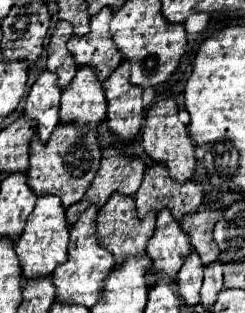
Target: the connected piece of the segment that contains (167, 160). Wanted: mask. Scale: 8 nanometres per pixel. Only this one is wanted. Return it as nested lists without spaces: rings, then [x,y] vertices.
[[[173,95],[159,97],[145,115],[141,143],[153,161],[161,161],[169,167],[169,173],[175,181],[187,181],[193,177],[193,171],[195,171],[195,145],[191,141],[187,125],[183,125],[177,119],[177,113],[179,113],[179,109],[177,109]]]

